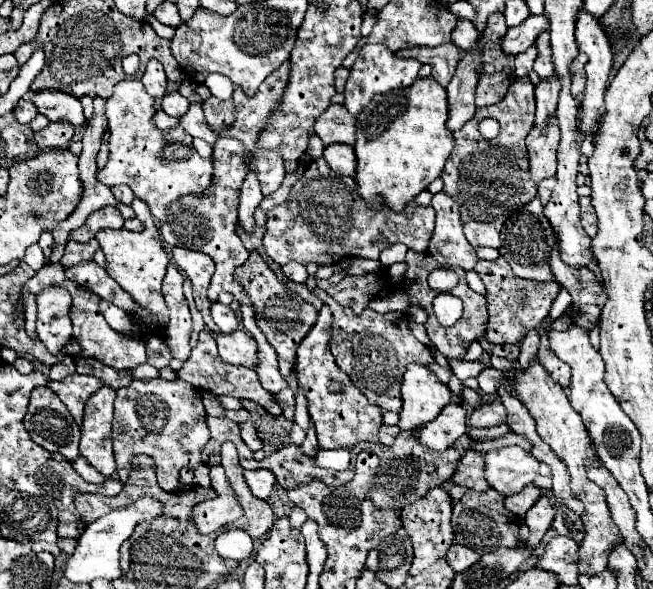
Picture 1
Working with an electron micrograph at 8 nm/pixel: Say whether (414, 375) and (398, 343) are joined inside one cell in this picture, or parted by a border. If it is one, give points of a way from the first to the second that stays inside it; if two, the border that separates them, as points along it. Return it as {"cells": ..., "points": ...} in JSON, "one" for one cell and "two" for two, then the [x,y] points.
{"cells":"two","points":[[398,413],[401,411],[402,406],[401,384],[407,366],[412,364],[425,365],[432,370],[442,384],[447,385]]}

